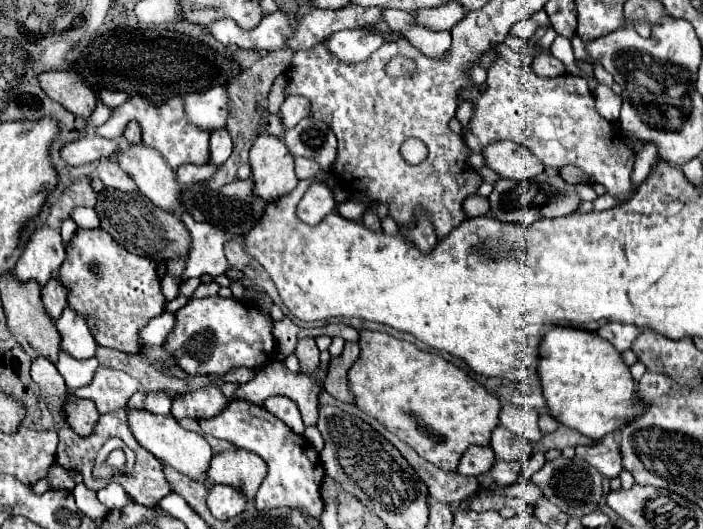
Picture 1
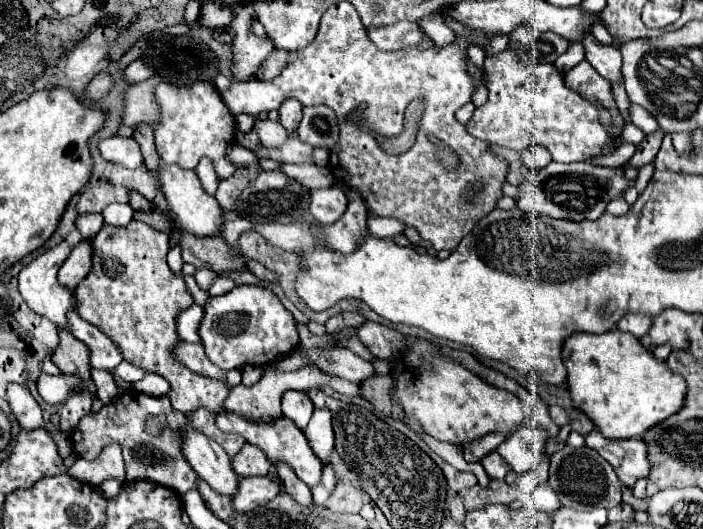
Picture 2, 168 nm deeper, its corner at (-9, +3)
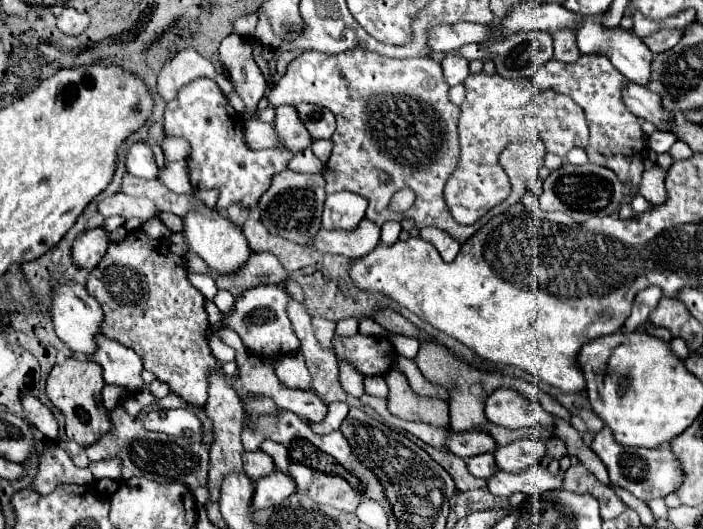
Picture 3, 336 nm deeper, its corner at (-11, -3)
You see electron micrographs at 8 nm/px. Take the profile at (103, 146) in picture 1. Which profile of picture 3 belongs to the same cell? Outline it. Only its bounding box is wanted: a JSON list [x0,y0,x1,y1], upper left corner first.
[127,143,159,179]

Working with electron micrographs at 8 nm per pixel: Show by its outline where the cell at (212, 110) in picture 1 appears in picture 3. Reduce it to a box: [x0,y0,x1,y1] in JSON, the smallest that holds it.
[265,47,525,243]

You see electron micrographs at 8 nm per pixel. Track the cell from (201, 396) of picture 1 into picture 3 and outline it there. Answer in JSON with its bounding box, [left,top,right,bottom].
[87,229,221,407]

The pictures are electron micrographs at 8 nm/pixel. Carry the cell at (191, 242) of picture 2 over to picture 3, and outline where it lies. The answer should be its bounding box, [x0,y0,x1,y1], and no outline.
[213,253,291,297]

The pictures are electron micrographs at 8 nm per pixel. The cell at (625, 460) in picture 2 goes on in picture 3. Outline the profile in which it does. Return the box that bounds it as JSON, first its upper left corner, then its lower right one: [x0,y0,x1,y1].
[591,427,683,501]

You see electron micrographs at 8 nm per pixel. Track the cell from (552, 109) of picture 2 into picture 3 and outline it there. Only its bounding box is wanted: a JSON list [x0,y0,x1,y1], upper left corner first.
[445,73,587,225]

